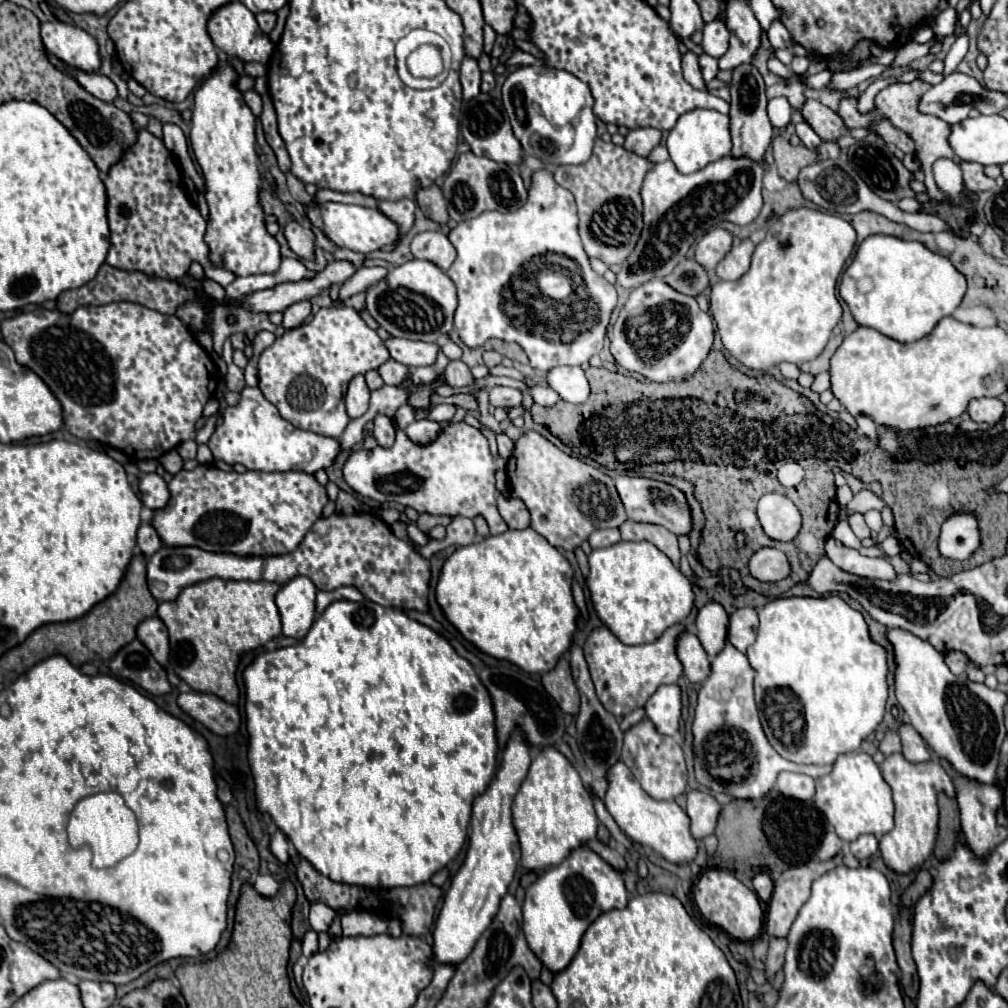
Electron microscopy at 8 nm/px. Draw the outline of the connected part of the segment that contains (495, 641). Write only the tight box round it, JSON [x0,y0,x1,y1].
[437,528,579,674]

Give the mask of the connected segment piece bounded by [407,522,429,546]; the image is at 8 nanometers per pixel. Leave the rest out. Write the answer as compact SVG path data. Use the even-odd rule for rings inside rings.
M415 522L407 524L407 532L409 532L411 540L413 540L417 546L425 546L425 544L429 542L429 536L427 536L425 532L421 532L421 530L417 528L417 524L415 524Z

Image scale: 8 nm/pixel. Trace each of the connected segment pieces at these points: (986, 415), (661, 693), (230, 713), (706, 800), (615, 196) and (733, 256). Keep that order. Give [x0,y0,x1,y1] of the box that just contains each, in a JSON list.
[[967,398,1005,424],[645,684,681,736],[177,692,241,736],[687,790,721,840],[553,138,653,266],[715,240,755,280]]

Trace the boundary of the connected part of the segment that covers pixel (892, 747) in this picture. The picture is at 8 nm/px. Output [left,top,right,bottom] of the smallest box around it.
[879,730,901,756]

